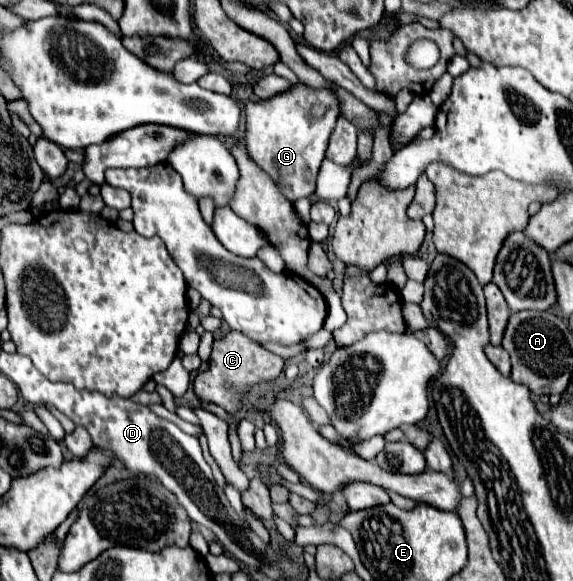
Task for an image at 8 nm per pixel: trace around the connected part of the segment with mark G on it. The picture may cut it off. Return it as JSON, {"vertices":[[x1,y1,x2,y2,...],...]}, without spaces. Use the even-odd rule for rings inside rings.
{"vertices":[[304,83,292,85,286,93,280,93,278,97,270,97,266,101,248,103,246,105,246,149,252,161,262,167,274,181,280,185,280,191,294,203,300,197,308,197,314,193,316,187,316,175,320,169,320,163,324,159,324,153,328,147,330,133,334,131,334,125,340,117,340,101,332,89,310,89]]}

